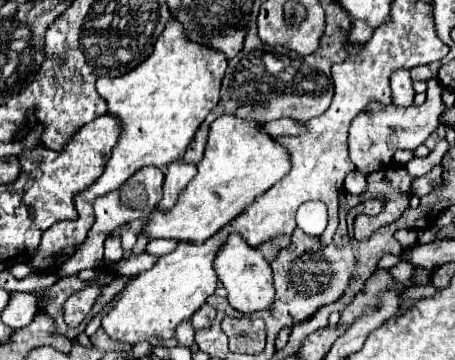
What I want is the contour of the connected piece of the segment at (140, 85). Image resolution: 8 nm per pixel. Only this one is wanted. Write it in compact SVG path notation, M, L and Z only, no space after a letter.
M170 20L156 40L152 56L138 68L118 78L102 76L96 80L96 90L108 102L108 112L122 120L122 134L110 160L106 162L104 174L88 190L76 196L76 210L80 218L76 222L56 222L44 232L40 248L30 264L50 270L38 272L56 272L56 268L60 268L60 264L64 264L64 260L68 260L86 240L88 230L94 224L92 202L98 196L120 188L136 170L144 166L162 168L186 154L196 130L220 100L220 84L226 66L228 60L224 52L216 52L214 48L204 48L204 44L188 40L184 28L180 28L180 22Z

